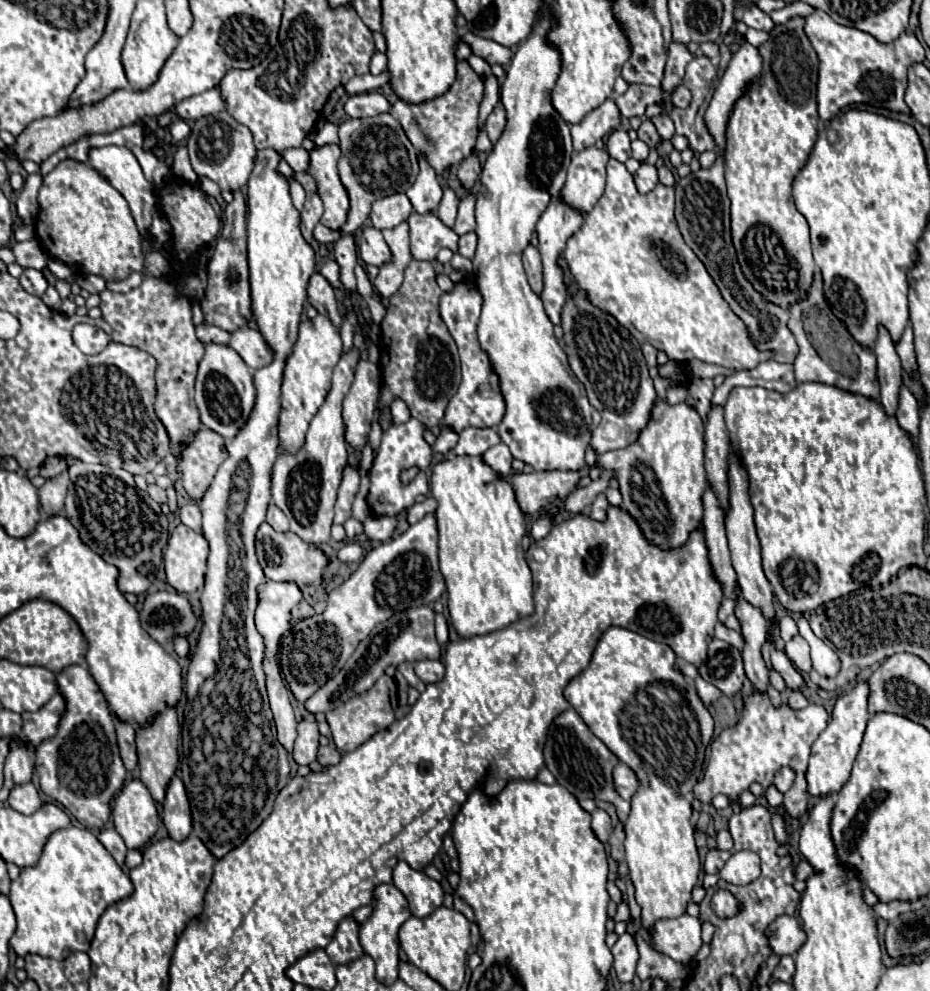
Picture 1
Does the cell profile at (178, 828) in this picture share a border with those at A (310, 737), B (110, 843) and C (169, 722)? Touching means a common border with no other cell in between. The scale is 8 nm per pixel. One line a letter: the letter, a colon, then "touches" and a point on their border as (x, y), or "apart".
A: apart
B: apart
C: touches (166, 788)

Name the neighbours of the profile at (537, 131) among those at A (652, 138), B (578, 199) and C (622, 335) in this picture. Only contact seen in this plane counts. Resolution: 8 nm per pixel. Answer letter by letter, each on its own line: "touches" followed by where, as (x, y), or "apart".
A: apart
B: touches (567, 171)
C: touches (576, 376)

